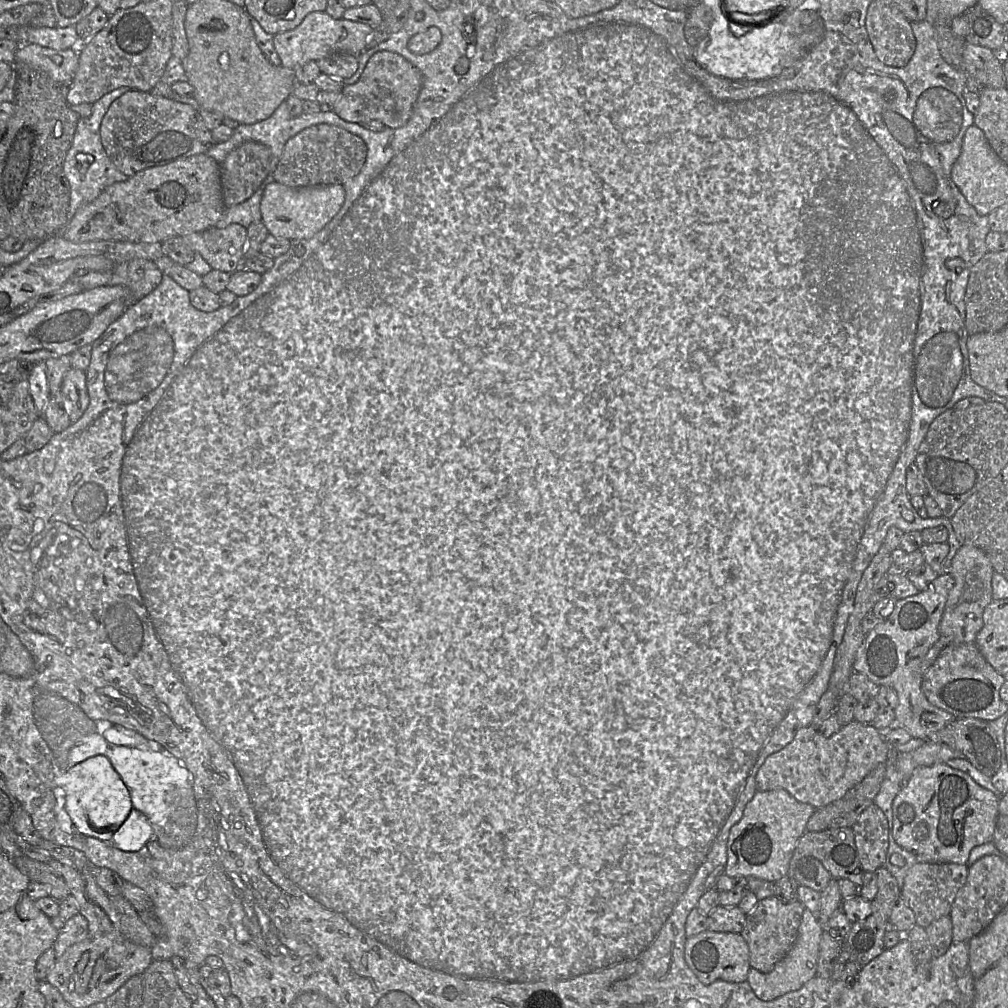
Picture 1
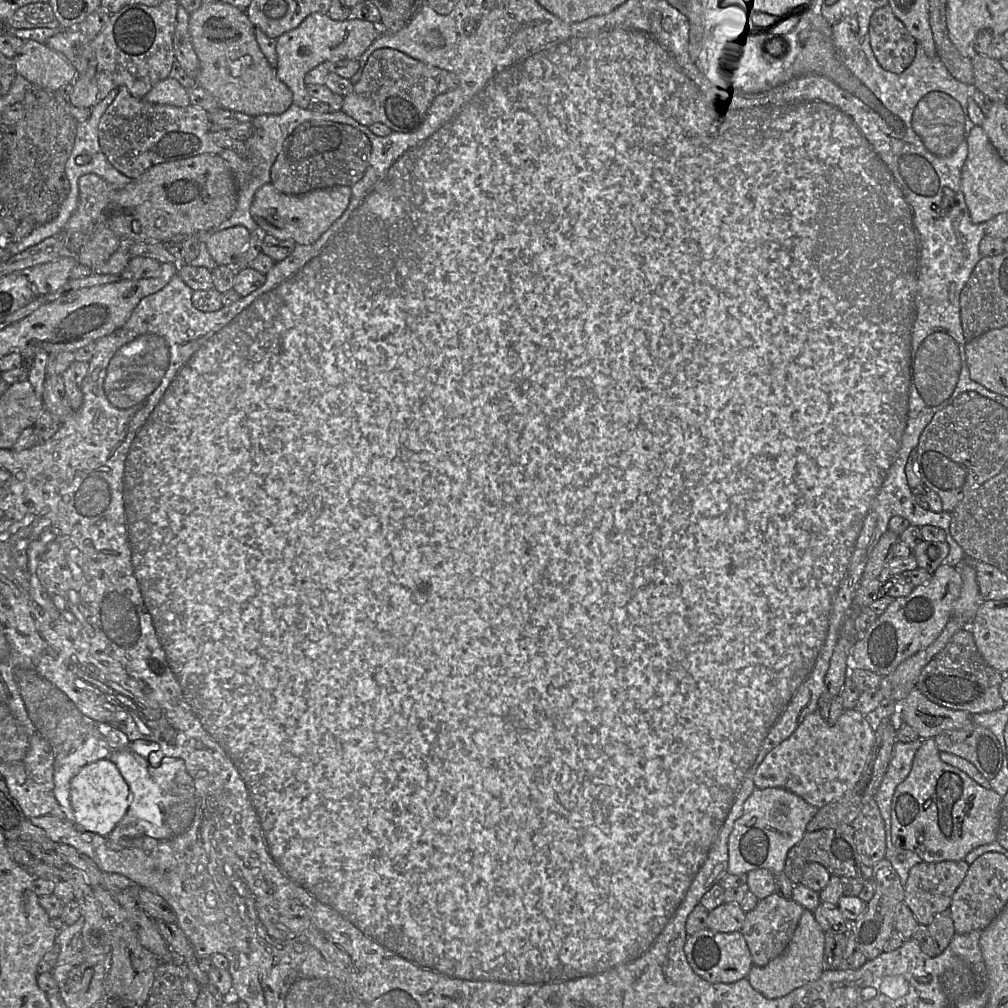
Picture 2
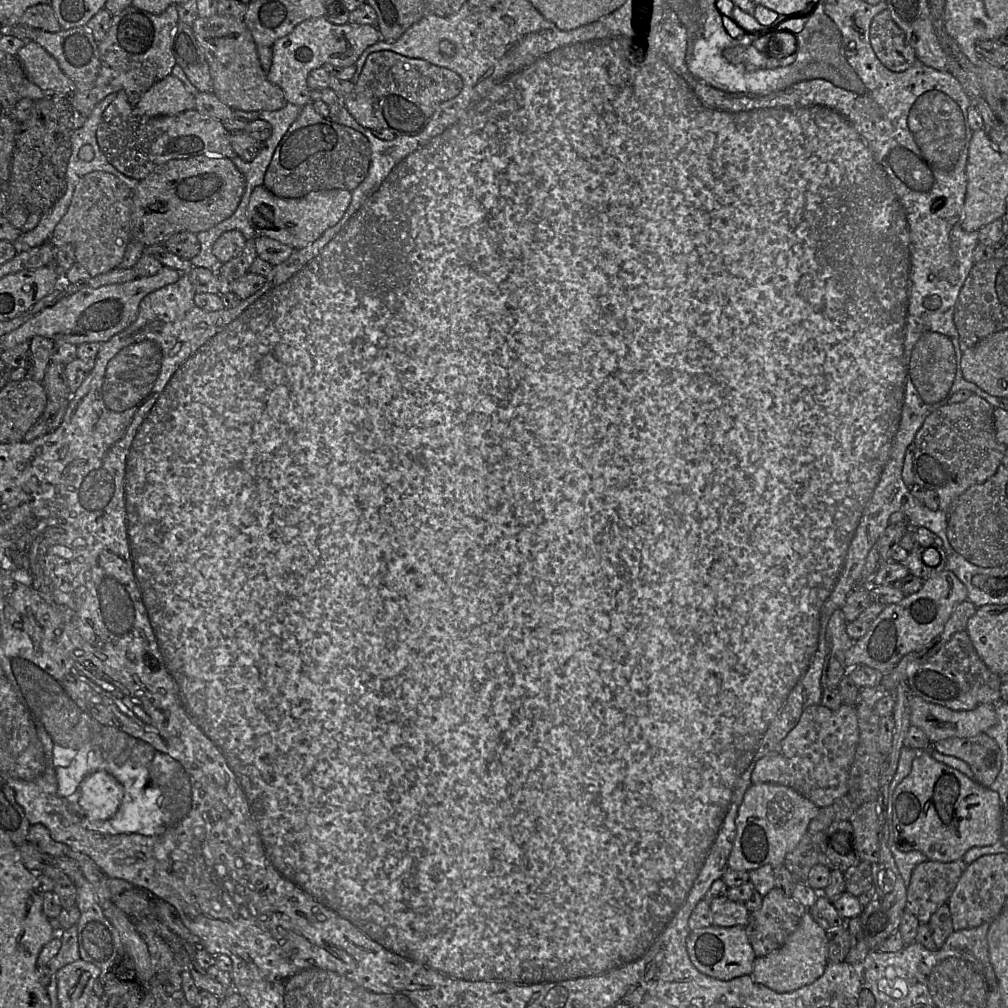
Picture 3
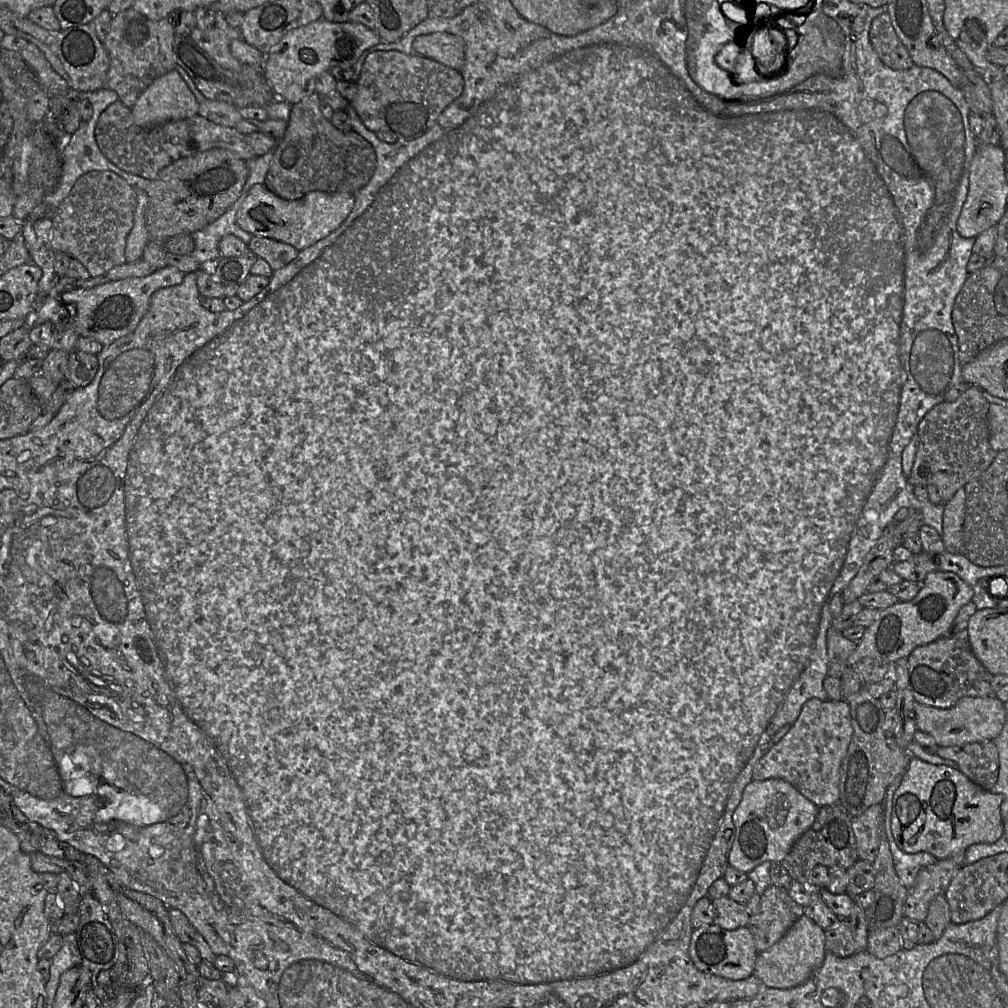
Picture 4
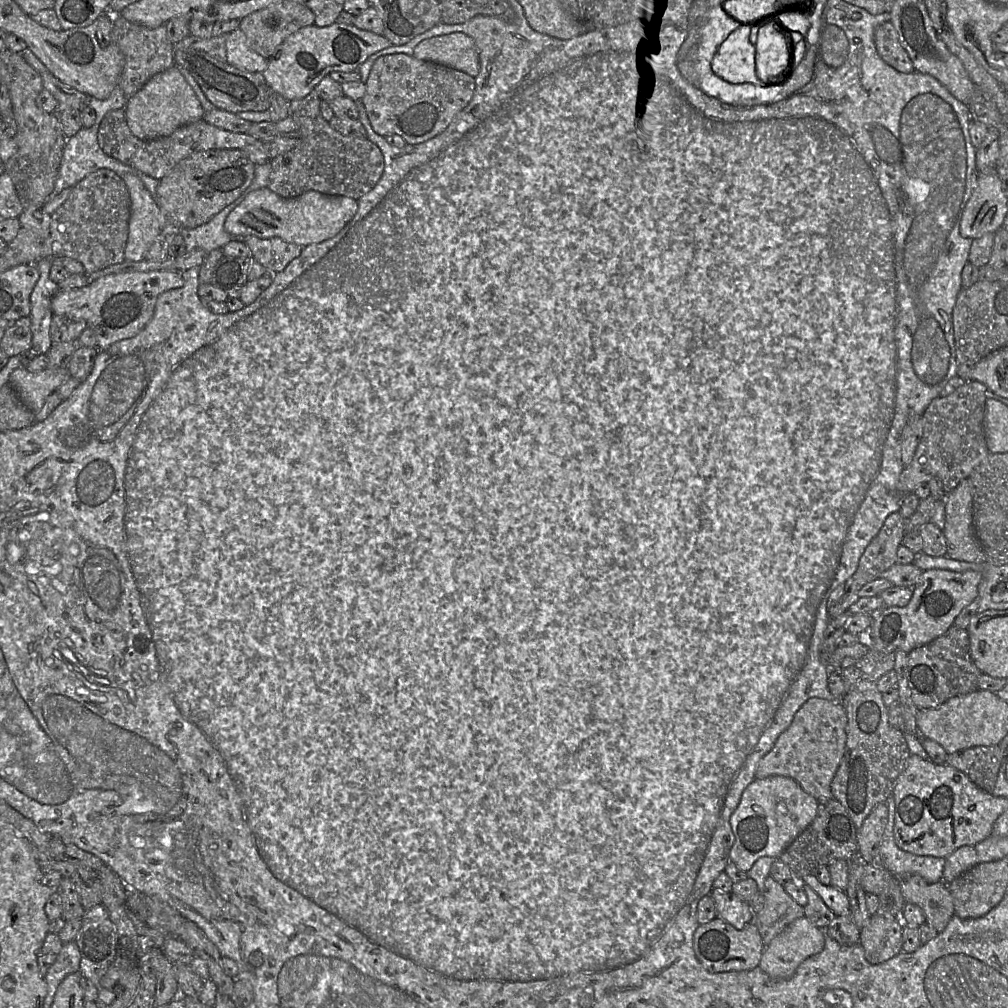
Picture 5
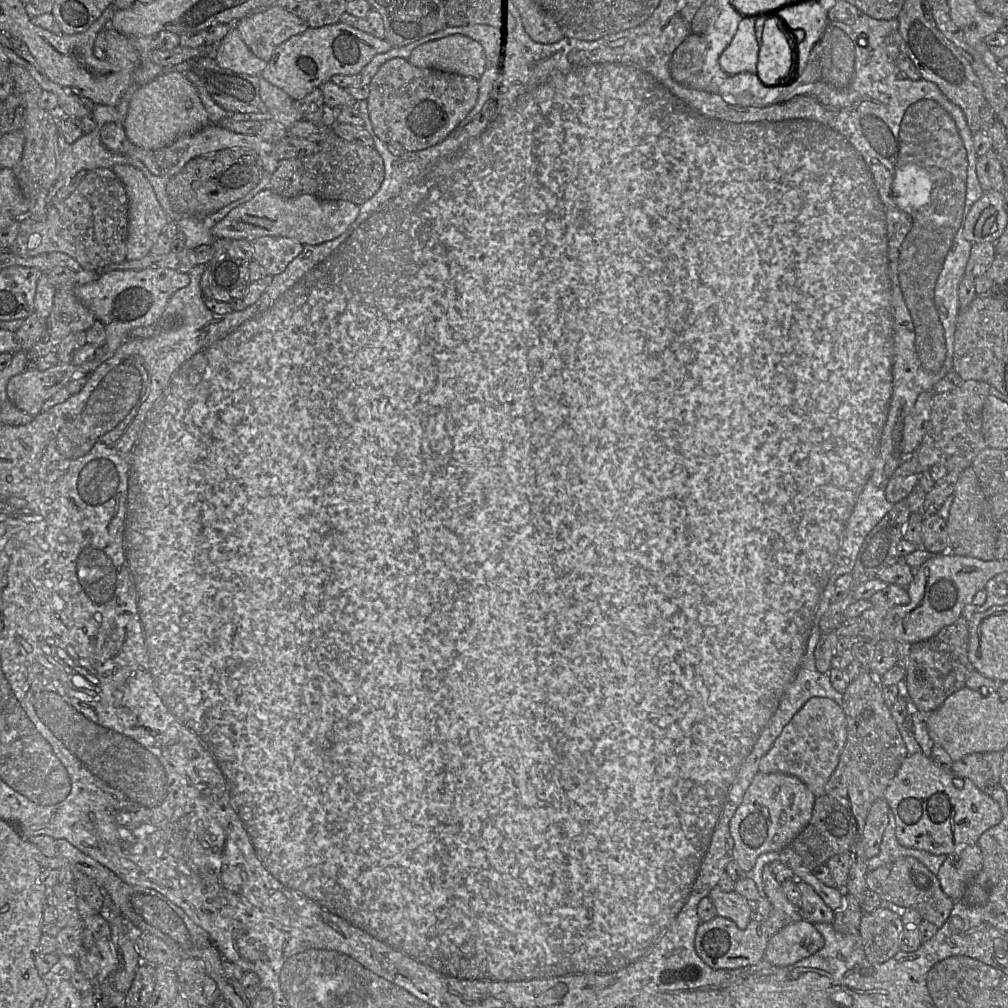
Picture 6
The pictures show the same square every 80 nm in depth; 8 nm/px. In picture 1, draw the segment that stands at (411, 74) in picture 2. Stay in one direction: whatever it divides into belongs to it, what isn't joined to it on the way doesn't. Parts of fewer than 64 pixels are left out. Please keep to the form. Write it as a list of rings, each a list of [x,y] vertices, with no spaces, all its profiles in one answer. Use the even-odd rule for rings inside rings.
[[[378,51],[368,60],[354,84],[344,85],[333,112],[345,121],[364,123],[377,120],[387,128],[398,128],[410,119],[422,88],[422,74],[398,53]]]

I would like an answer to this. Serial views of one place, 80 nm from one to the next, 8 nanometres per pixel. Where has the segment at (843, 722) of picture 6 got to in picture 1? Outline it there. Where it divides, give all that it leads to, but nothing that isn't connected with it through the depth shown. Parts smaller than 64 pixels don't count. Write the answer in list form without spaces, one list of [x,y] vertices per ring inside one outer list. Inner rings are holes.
[[[853,720],[829,737],[823,736],[818,727],[811,724],[800,729],[788,745],[766,758],[755,776],[755,785],[758,791],[784,789],[798,801],[821,808],[843,797],[871,770],[886,763],[890,749],[891,745],[885,740],[882,731],[871,723]]]

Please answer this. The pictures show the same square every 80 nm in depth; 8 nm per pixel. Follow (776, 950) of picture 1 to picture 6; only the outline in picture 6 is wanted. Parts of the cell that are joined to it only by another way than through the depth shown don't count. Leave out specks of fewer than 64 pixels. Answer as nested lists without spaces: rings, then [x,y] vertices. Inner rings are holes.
[[[770,864],[764,866],[763,882],[766,898],[772,904],[769,916],[764,922],[764,933],[772,937],[786,926],[804,920],[798,906],[793,905],[785,896],[779,883],[773,875]]]

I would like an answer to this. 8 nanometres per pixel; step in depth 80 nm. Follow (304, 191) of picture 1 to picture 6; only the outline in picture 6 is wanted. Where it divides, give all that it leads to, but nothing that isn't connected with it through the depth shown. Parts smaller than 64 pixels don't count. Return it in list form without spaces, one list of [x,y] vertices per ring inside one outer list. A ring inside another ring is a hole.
[[[264,189],[251,200],[234,208],[216,223],[211,234],[214,238],[251,240],[261,236],[292,238],[303,245],[317,245],[340,236],[357,218],[360,208],[347,200],[325,200],[310,194],[283,197],[270,189]]]

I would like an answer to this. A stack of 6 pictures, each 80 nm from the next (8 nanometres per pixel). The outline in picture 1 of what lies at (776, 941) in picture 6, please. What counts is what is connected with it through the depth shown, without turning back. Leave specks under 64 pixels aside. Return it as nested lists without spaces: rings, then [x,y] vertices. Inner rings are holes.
[[[805,909],[797,939],[789,953],[769,973],[762,973],[751,967],[747,981],[755,995],[761,1000],[772,1001],[788,992],[800,989],[807,981],[815,977],[817,975],[820,942],[823,931],[818,920],[818,914]]]

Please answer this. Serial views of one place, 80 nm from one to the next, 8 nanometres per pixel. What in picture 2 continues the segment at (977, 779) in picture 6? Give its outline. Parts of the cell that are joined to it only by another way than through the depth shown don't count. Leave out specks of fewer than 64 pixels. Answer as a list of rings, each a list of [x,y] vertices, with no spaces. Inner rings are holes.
[[[971,723],[934,737],[940,752],[949,752],[972,763],[989,781],[1002,766],[1002,751],[996,736],[987,728]]]

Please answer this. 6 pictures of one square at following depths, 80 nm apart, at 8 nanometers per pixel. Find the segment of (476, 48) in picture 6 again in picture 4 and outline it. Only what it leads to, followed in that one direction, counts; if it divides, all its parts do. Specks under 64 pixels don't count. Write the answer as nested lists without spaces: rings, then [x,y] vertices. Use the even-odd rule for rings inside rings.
[[[436,32],[417,37],[413,47],[418,55],[436,60],[456,70],[460,70],[465,61],[465,42],[455,34]]]

